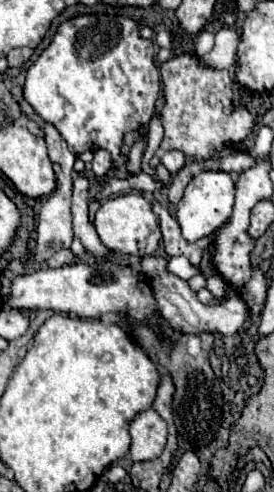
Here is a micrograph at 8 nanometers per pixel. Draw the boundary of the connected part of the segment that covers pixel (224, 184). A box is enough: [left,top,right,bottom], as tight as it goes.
[176,171,236,241]

